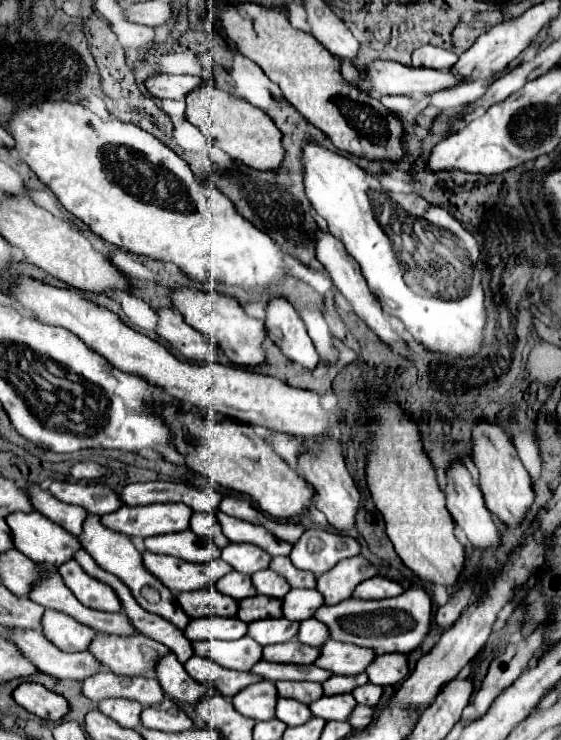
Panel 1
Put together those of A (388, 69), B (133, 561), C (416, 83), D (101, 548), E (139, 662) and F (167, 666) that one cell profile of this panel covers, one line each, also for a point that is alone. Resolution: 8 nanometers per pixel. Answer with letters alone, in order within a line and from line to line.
A C
B D
E
F

